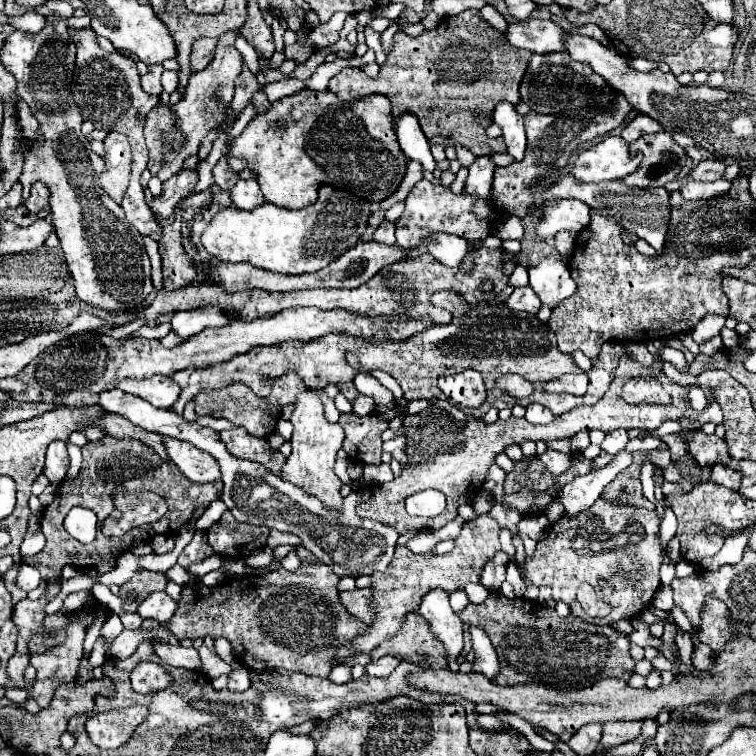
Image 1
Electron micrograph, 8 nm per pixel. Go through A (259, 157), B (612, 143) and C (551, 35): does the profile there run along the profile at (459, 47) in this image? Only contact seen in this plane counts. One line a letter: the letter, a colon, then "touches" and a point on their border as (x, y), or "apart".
A: touches (366, 95)
B: apart
C: touches (514, 45)

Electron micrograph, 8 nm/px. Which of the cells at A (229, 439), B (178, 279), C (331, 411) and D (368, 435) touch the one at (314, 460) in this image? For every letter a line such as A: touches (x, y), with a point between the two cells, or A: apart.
A: touches (282, 466)
B: apart
C: touches (323, 409)
D: touches (344, 434)

